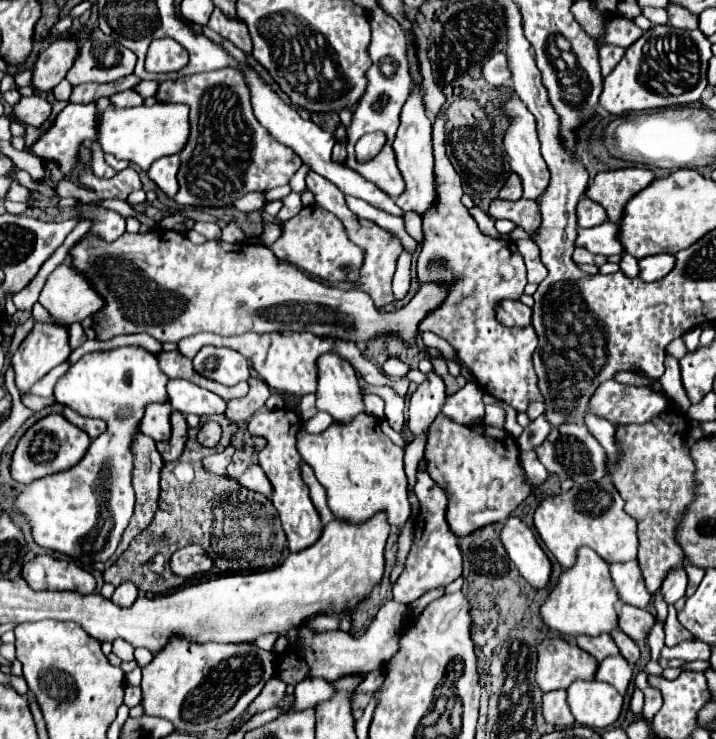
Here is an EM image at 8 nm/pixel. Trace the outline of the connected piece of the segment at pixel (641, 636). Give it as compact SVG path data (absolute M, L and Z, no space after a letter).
M623 604L619 614L619 628L631 636L635 642L641 642L649 636L651 628L655 624L655 616L643 608L635 608L629 604Z

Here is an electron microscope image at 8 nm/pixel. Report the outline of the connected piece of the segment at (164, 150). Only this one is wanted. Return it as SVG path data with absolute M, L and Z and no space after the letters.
M99 98L95 102L97 106L97 136L93 142L99 144L99 148L105 154L113 154L119 160L129 160L147 170L151 162L155 162L159 156L171 156L179 154L183 150L183 144L187 142L189 122L187 122L187 106L185 104L153 104L153 106L135 106L135 108L117 108L111 104L109 98Z

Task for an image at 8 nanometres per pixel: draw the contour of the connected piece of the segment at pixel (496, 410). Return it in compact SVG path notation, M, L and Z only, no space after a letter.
M487 406L485 408L485 424L487 426L495 426L495 428L503 428L505 422L505 410L500 406Z

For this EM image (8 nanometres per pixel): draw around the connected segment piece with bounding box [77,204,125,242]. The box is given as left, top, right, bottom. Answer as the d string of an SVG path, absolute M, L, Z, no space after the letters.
M87 204L77 206L77 210L81 212L83 220L85 218L93 220L91 234L99 234L107 242L117 240L125 232L125 218L121 214L117 214L117 212L113 212L113 210L95 208L95 206L87 206Z

